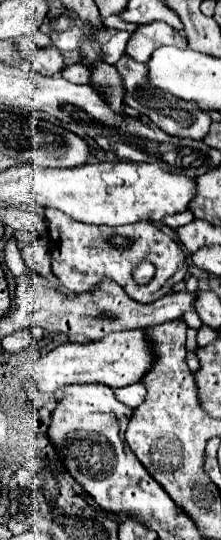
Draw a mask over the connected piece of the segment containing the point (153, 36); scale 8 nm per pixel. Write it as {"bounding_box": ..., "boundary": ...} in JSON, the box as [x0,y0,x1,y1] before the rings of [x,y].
{"bounding_box":[126,21,186,63],"boundary":[[[154,21],[148,25],[138,27],[130,41],[126,43],[126,55],[132,57],[134,61],[146,63],[152,55],[154,49],[162,47],[162,45],[174,45],[178,49],[186,49],[186,37],[182,37],[176,29],[172,29],[170,25],[162,23],[162,21]]]}

